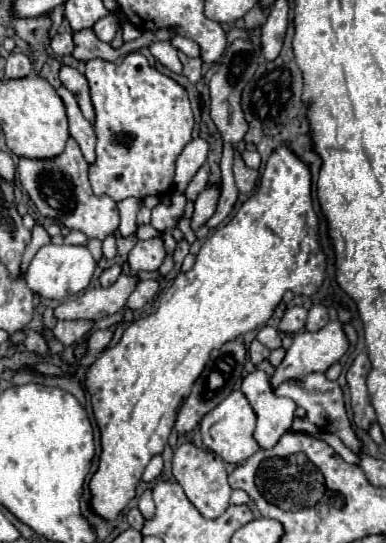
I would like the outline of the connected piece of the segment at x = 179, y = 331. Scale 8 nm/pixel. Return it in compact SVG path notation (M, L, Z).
M281 146L279 150L273 152L273 156L267 160L267 168L261 176L261 184L259 184L259 190L239 208L239 212L231 218L229 224L225 224L221 230L217 230L211 238L207 238L207 242L201 246L199 254L197 254L197 262L195 266L189 270L189 272L181 272L173 284L167 288L167 292L163 294L161 298L161 304L159 304L159 310L150 316L139 318L135 320L125 332L123 332L123 338L115 344L115 346L109 346L97 360L95 364L87 370L85 374L85 386L91 394L91 404L93 404L93 414L95 414L95 422L101 430L101 456L99 456L99 466L97 466L97 472L91 476L89 480L89 490L91 490L91 510L101 516L103 520L115 520L119 516L119 512L135 498L135 488L137 488L137 482L141 480L143 476L143 470L145 466L149 464L149 460L155 456L155 454L161 454L165 444L167 444L167 438L173 430L173 422L177 418L177 412L181 408L181 404L185 402L185 398L189 396L191 392L191 386L193 382L197 380L197 376L203 372L209 356L211 356L211 350L215 348L221 348L221 344L229 342L229 340L235 340L239 338L241 334L245 332L251 332L255 330L257 326L263 326L269 316L273 314L273 310L277 308L277 304L281 302L283 294L287 290L291 290L293 294L305 294L305 296L311 296L319 290L319 286L323 284L323 278L325 278L325 256L323 256L323 250L319 246L319 240L317 240L317 216L313 212L313 204L311 204L311 174L309 174L309 168L285 146Z

